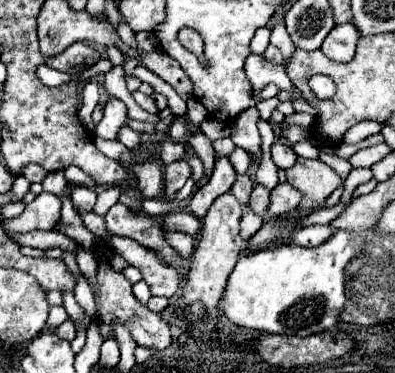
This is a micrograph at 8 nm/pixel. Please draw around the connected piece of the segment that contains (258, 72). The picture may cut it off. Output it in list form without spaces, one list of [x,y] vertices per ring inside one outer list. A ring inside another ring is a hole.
[[[249,54],[245,60],[245,72],[249,82],[253,84],[253,94],[255,100],[259,102],[261,98],[257,96],[259,90],[263,90],[267,84],[275,84],[279,86],[279,90],[285,92],[293,92],[293,84],[289,82],[289,76],[285,74],[285,66],[283,64],[273,64],[269,60],[265,60],[265,56],[261,54]]]

